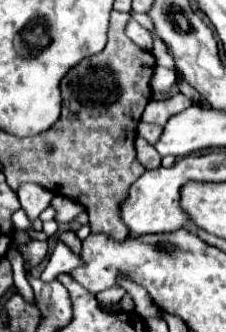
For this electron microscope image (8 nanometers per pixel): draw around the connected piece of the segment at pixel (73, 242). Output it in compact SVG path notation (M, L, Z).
M74 231L60 233L60 241L62 241L66 247L70 247L70 251L72 251L72 253L80 253L80 245L82 245L82 241L76 237L76 233L74 233Z

